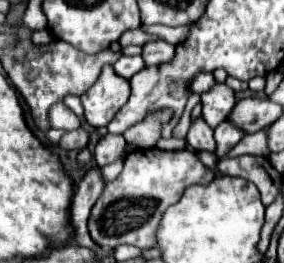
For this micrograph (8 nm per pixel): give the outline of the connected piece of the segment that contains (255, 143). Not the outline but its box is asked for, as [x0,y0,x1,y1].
[226,130,266,158]

